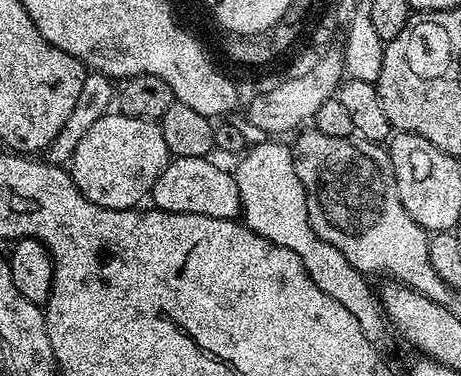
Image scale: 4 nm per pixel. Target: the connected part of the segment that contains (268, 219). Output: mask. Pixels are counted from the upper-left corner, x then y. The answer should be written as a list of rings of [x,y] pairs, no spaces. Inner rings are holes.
[[[267,139],[264,145],[255,145],[242,154],[239,166],[233,169],[235,182],[241,195],[242,220],[248,229],[252,229],[257,235],[274,245],[293,251],[303,260],[303,266],[307,273],[325,291],[325,295],[333,295],[349,315],[356,317],[361,323],[361,331],[372,339],[378,339],[385,326],[385,314],[380,302],[371,294],[367,286],[368,278],[337,251],[329,243],[322,241],[313,231],[309,223],[309,211],[307,210],[307,196],[305,187],[301,187],[301,179],[297,179],[297,171],[293,167],[293,155],[285,144],[278,145],[278,140]]]

